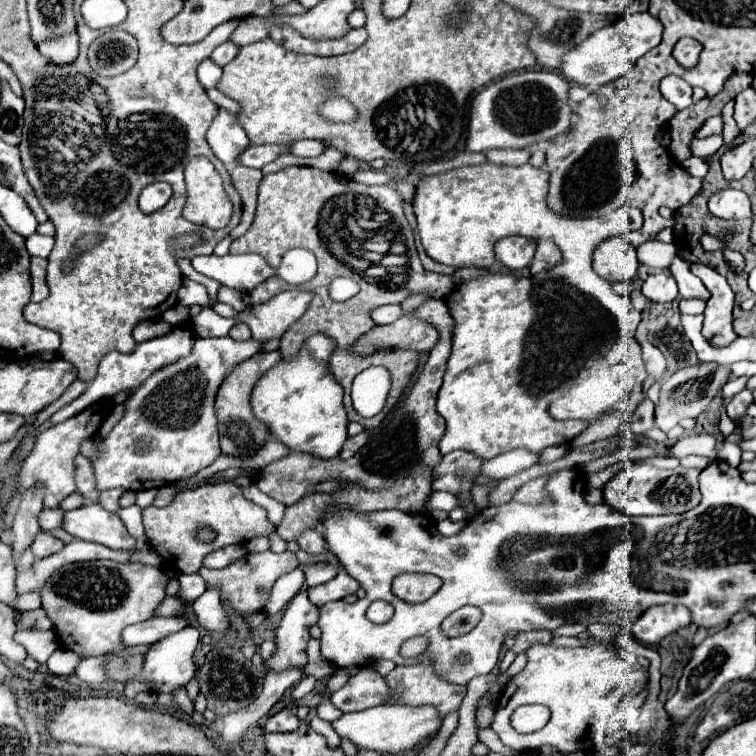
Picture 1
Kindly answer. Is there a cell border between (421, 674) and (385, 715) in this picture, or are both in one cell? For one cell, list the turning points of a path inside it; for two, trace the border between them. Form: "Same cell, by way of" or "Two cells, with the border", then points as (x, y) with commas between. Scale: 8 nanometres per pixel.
Two cells, with the border (385, 703), (386, 705), (405, 705), (414, 707), (432, 706), (433, 708), (437, 709), (437, 712), (440, 714), (440, 717), (442, 719)

